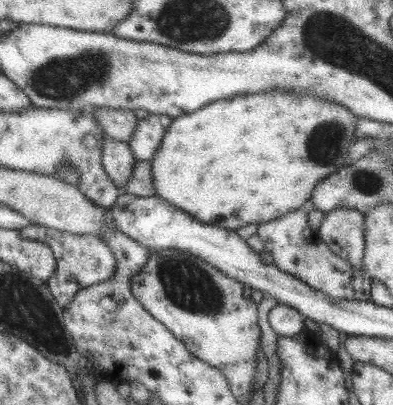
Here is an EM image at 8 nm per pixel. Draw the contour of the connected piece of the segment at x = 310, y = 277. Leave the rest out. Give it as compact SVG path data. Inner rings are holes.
M308 204L287 211L274 220L258 223L256 237L262 242L263 249L271 256L273 264L280 270L303 281L308 287L333 300L368 301L372 279L360 268L353 268L344 258L338 257L322 240L317 232L309 228Z

